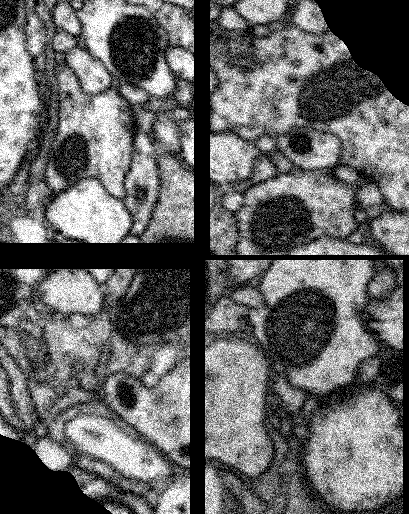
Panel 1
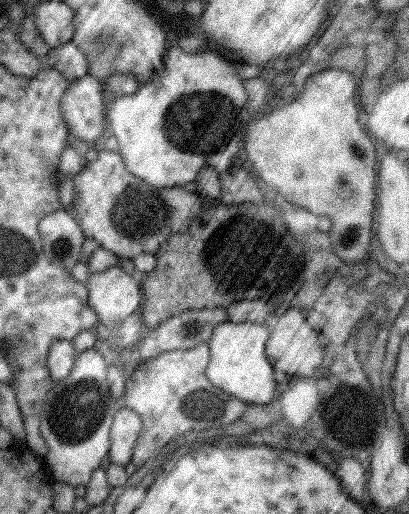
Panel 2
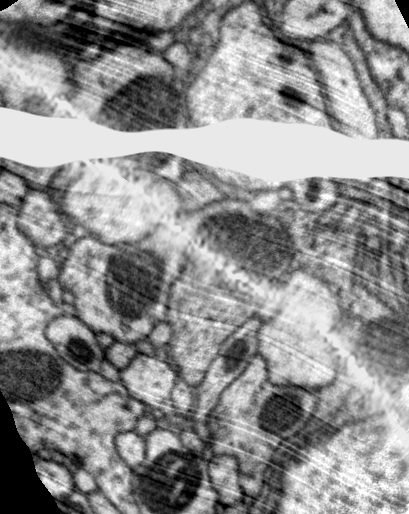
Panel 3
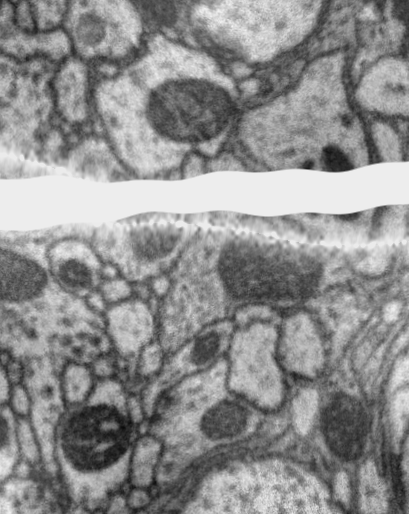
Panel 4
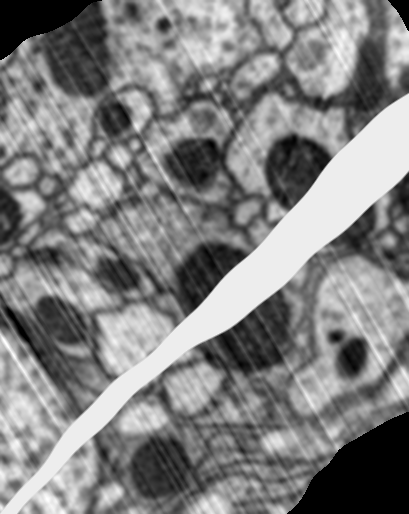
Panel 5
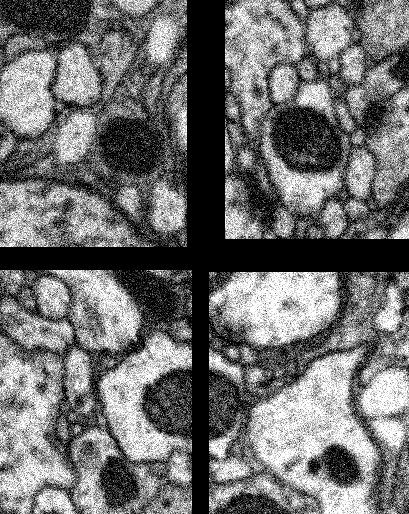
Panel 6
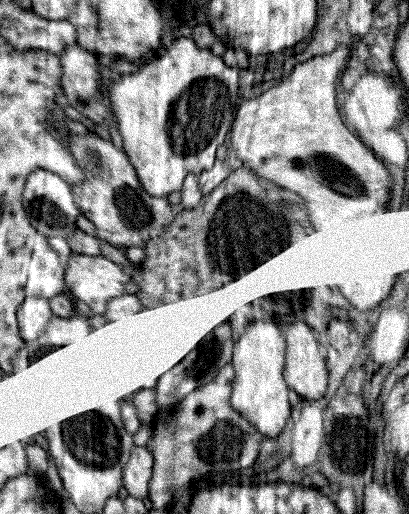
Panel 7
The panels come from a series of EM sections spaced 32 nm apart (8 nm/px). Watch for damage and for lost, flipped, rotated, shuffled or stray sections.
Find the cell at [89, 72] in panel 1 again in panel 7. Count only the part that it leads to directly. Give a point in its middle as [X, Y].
[136, 475]

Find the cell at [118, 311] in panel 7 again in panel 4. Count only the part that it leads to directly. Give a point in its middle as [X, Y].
[152, 358]

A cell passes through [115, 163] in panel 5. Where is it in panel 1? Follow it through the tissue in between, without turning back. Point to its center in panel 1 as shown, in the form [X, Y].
[264, 170]

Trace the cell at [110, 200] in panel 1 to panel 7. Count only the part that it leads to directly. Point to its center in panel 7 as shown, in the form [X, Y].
[261, 388]

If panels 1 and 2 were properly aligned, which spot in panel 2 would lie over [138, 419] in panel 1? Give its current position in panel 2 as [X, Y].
[362, 213]

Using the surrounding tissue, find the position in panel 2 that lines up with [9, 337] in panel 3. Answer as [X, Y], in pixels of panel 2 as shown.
[5, 212]

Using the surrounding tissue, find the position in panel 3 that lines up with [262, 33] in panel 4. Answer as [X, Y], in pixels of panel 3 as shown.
[160, 0]

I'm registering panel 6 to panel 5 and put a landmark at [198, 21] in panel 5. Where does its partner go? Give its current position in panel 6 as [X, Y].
[5, 400]

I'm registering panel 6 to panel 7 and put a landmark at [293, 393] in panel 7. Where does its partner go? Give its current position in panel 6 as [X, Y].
[60, 101]

